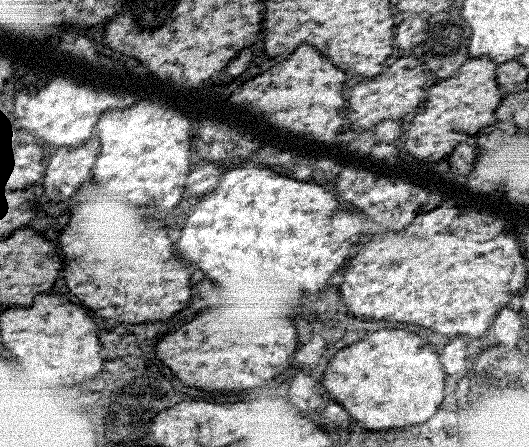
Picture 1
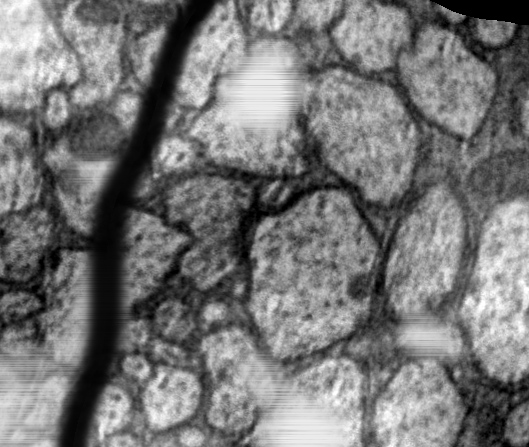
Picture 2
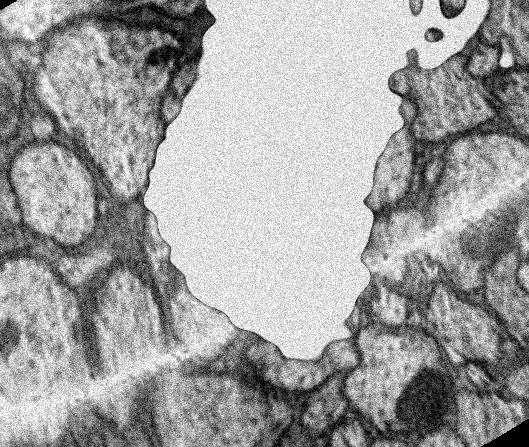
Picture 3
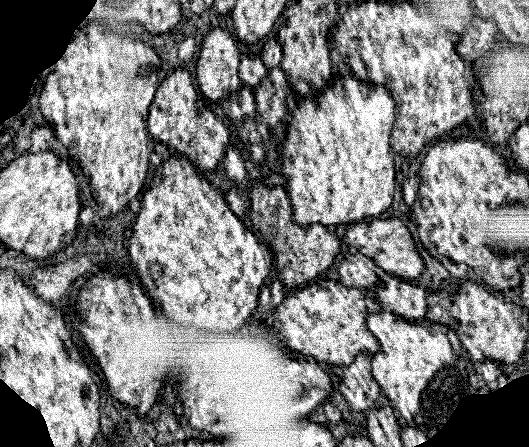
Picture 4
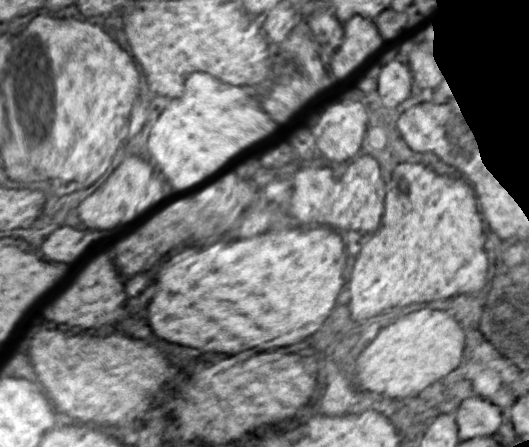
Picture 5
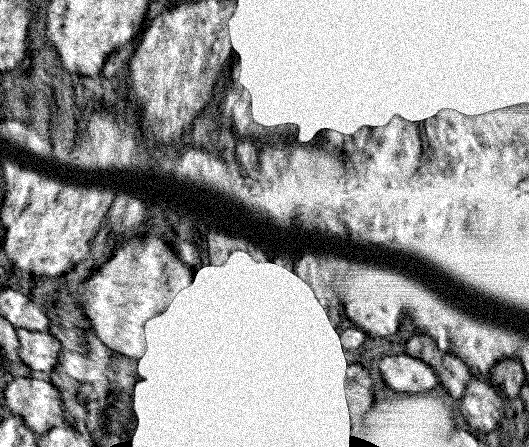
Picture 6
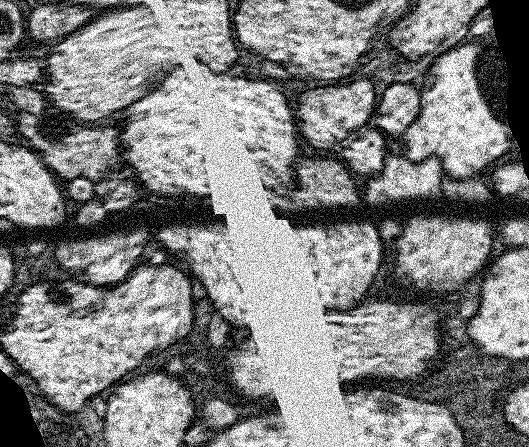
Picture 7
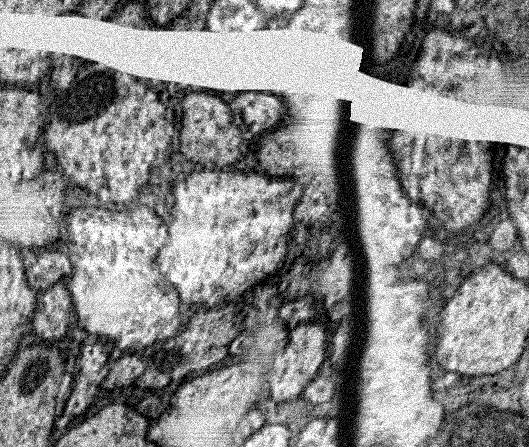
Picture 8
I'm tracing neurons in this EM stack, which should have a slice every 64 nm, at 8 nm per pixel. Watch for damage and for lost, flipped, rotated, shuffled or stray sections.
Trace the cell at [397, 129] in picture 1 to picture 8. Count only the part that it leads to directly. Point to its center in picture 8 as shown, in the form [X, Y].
[241, 345]

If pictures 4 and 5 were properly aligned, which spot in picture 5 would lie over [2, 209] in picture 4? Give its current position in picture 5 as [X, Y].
[432, 373]

